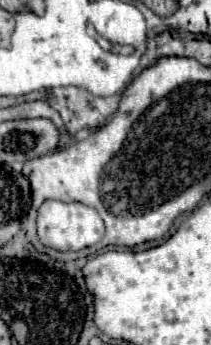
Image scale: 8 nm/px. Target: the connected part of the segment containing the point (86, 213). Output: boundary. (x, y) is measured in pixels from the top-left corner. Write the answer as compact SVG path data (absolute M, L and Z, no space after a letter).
M45 201L39 207L37 217L37 235L45 247L57 251L81 251L101 241L105 233L105 225L95 209L81 203L63 203L63 201Z

